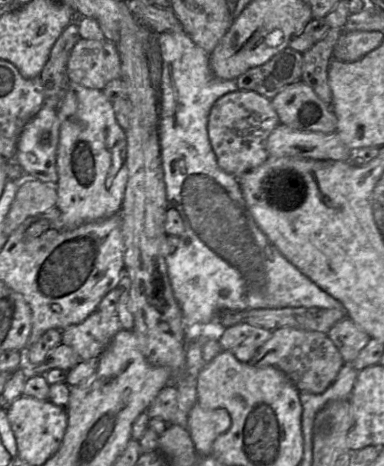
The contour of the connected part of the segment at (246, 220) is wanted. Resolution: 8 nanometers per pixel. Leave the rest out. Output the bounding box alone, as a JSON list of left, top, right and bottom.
[158,31,345,326]

